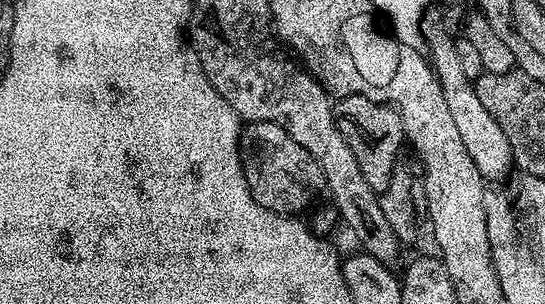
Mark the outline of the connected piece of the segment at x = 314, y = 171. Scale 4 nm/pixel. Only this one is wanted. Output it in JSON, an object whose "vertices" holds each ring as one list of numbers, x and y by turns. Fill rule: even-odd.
{"vertices":[[248,122,241,129,240,163,250,196,254,196,254,200,258,200,270,214,303,215,303,210,315,200,316,193,325,189,324,173,318,160,314,160,298,140,290,137,286,128,278,128,278,124]]}

